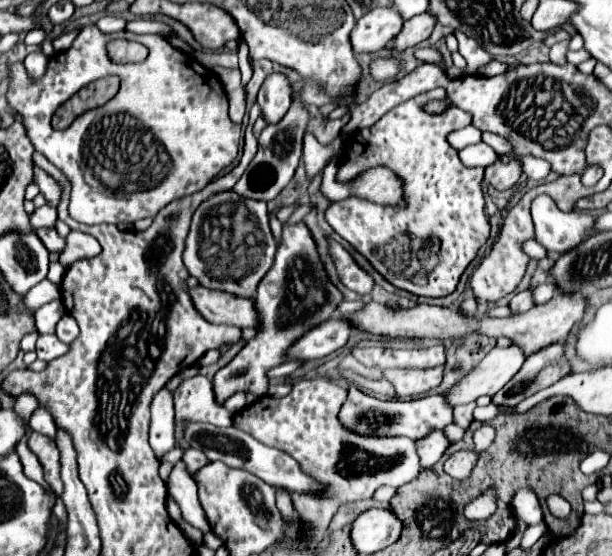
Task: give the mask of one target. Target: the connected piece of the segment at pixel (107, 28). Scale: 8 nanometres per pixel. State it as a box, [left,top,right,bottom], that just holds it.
[96,16,126,34]

